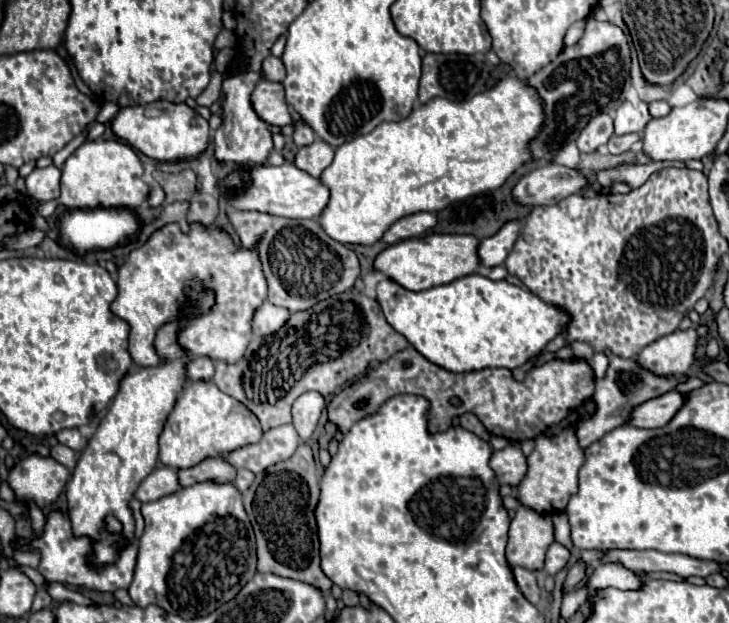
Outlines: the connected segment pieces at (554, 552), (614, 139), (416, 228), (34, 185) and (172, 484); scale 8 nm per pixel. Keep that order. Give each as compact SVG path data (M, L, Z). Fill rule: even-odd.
M552 543L548 547L548 553L546 553L546 561L544 561L544 571L548 575L558 575L570 561L570 551L560 545L560 543Z
M628 133L628 135L620 135L620 137L618 135L612 135L606 147L608 147L610 153L618 155L618 153L628 151L632 147L632 143L636 143L636 141L638 141L638 135L636 133Z
M416 213L416 215L408 215L398 219L382 237L384 243L394 245L398 241L404 239L412 239L412 237L420 237L424 235L428 229L432 229L436 225L436 215L432 213Z
M50 165L34 169L26 177L26 189L36 201L52 201L60 197L60 169Z
M158 467L140 483L140 487L136 491L136 499L140 499L142 503L156 501L164 495L176 493L178 489L180 489L180 483L176 481L176 469Z

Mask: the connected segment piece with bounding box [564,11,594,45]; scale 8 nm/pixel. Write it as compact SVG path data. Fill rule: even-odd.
M592 11L592 13L590 13L590 15L586 17L586 19L584 19L584 21L576 21L576 23L574 23L574 25L572 25L570 29L568 29L568 33L566 33L566 39L564 39L564 43L566 43L566 45L574 45L574 43L576 43L576 41L578 41L580 37L582 37L586 21L588 21L588 19L592 19L592 17L594 17L594 11Z

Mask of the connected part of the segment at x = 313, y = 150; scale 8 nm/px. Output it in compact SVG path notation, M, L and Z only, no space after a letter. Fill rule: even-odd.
M316 139L312 145L298 149L294 165L312 177L320 177L320 173L332 163L332 159L334 159L334 149L326 141Z

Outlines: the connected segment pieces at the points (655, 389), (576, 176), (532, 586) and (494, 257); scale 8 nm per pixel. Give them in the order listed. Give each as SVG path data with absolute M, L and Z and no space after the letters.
M612 357L610 367L602 379L596 379L596 393L594 401L598 405L596 413L588 417L588 421L578 421L576 423L576 437L580 441L580 447L588 447L594 441L600 441L608 431L624 425L628 421L628 415L632 407L654 399L658 395L664 395L672 391L680 381L686 381L686 377L658 377L646 369L642 369L636 359L622 359L622 357Z
M546 163L526 173L514 193L520 193L520 203L528 207L556 205L560 199L580 193L588 185L588 179L578 171L556 163Z
M514 567L512 573L514 573L514 581L516 581L518 589L522 591L522 595L524 595L530 603L536 605L536 603L540 601L540 587L538 587L538 583L536 583L534 571L528 571L528 569L524 569L524 567Z
M508 221L500 227L500 231L492 237L486 237L484 241L480 241L480 249L478 249L478 255L480 255L480 261L482 265L486 267L496 267L496 265L502 265L504 259L508 257L516 237L518 237L518 231L520 231L520 221Z

